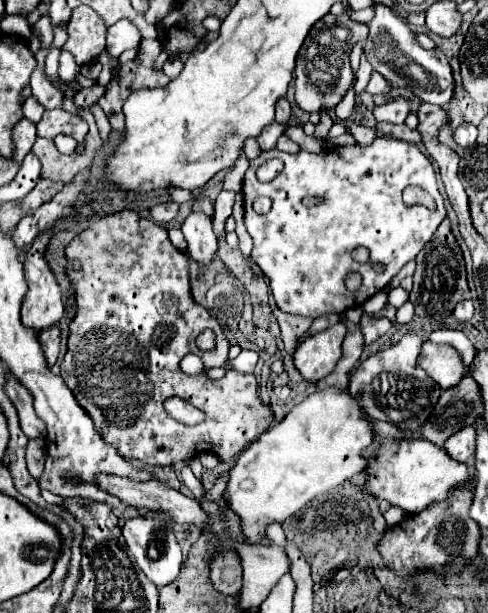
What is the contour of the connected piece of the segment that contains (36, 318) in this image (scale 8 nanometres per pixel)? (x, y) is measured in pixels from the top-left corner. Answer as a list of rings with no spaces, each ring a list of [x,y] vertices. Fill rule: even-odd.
[[[49,228],[39,234],[35,238],[35,242],[31,244],[29,248],[29,256],[25,252],[25,260],[23,260],[23,266],[25,266],[25,280],[27,280],[27,294],[25,294],[25,300],[23,300],[23,308],[21,308],[21,322],[27,326],[27,328],[33,328],[35,332],[41,332],[53,324],[57,324],[63,316],[63,302],[61,302],[61,290],[59,290],[59,284],[53,276],[53,272],[49,270],[47,262],[45,262],[45,246],[49,242]],[[47,236],[47,238],[45,238]]]

